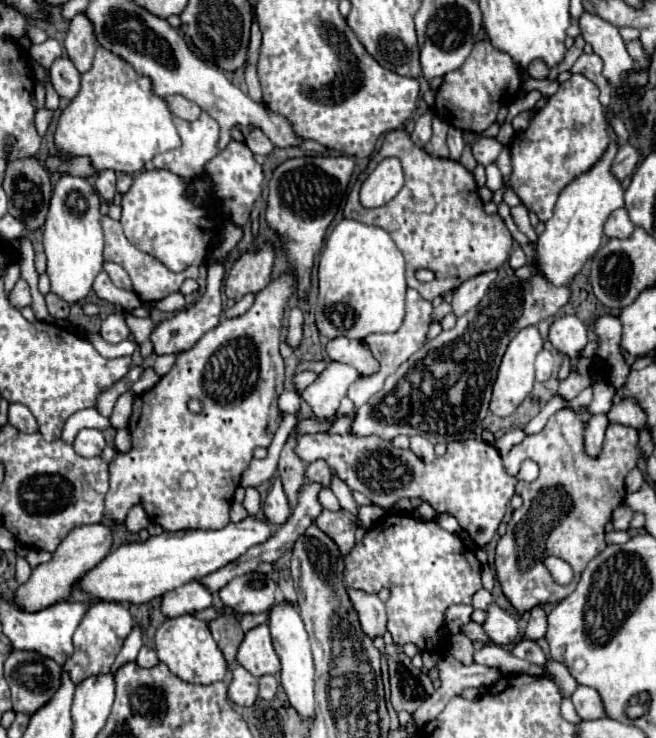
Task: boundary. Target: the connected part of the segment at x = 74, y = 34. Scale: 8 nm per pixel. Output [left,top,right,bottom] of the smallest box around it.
[64,12,98,72]

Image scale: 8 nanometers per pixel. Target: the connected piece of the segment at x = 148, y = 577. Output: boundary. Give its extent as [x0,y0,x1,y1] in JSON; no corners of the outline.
[80,516,272,604]

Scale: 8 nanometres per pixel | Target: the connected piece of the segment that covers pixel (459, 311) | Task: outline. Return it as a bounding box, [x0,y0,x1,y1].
[452,272,496,316]

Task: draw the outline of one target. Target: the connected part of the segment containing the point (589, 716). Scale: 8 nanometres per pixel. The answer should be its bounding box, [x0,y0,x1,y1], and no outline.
[572,686,606,720]

